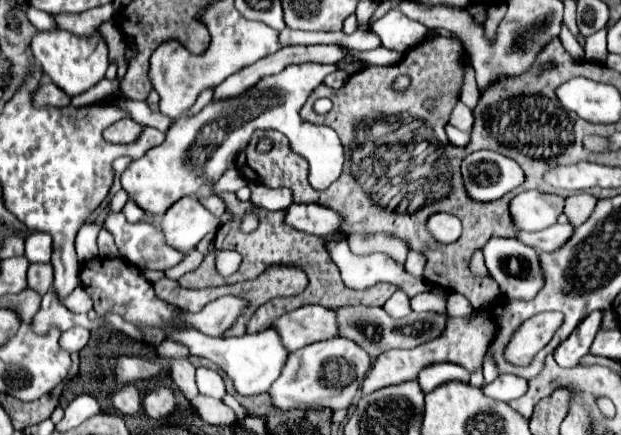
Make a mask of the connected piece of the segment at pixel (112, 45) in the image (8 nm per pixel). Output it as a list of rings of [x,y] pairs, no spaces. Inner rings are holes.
[[[108,20],[100,26],[100,32],[104,34],[104,38],[108,40],[108,50],[110,50],[110,58],[116,60],[118,64],[118,78],[122,80],[124,78],[124,72],[126,72],[126,62],[124,62],[124,34],[120,32],[118,24]]]

